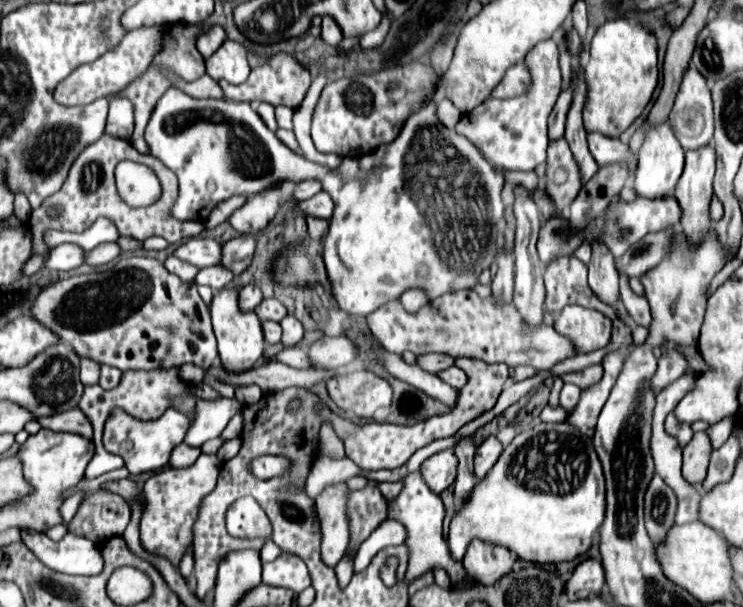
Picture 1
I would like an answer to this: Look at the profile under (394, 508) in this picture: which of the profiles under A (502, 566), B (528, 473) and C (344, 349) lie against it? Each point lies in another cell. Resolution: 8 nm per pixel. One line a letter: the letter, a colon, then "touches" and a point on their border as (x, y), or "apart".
A: touches (466, 571)
B: touches (450, 552)
C: apart

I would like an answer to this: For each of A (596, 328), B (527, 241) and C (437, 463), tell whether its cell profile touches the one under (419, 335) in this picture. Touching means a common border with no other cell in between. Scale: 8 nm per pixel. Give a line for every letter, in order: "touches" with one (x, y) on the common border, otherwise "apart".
A: touches (566, 337)
B: touches (524, 318)
C: apart

